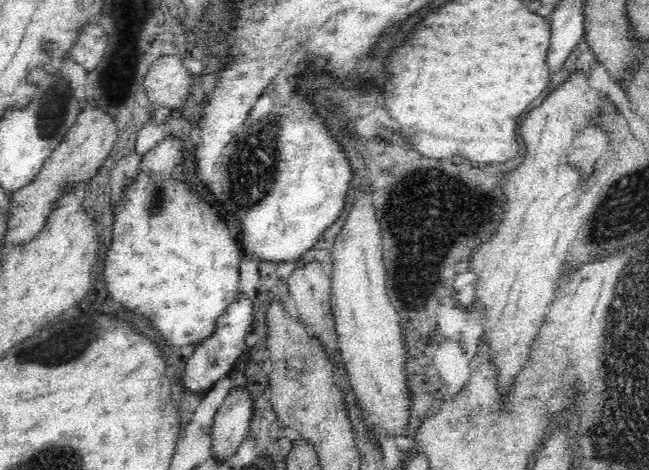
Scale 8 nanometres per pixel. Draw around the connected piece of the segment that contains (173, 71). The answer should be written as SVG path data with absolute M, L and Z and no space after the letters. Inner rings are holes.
M183 56L156 58L144 74L144 92L153 108L180 108L193 84L191 75L182 66Z

